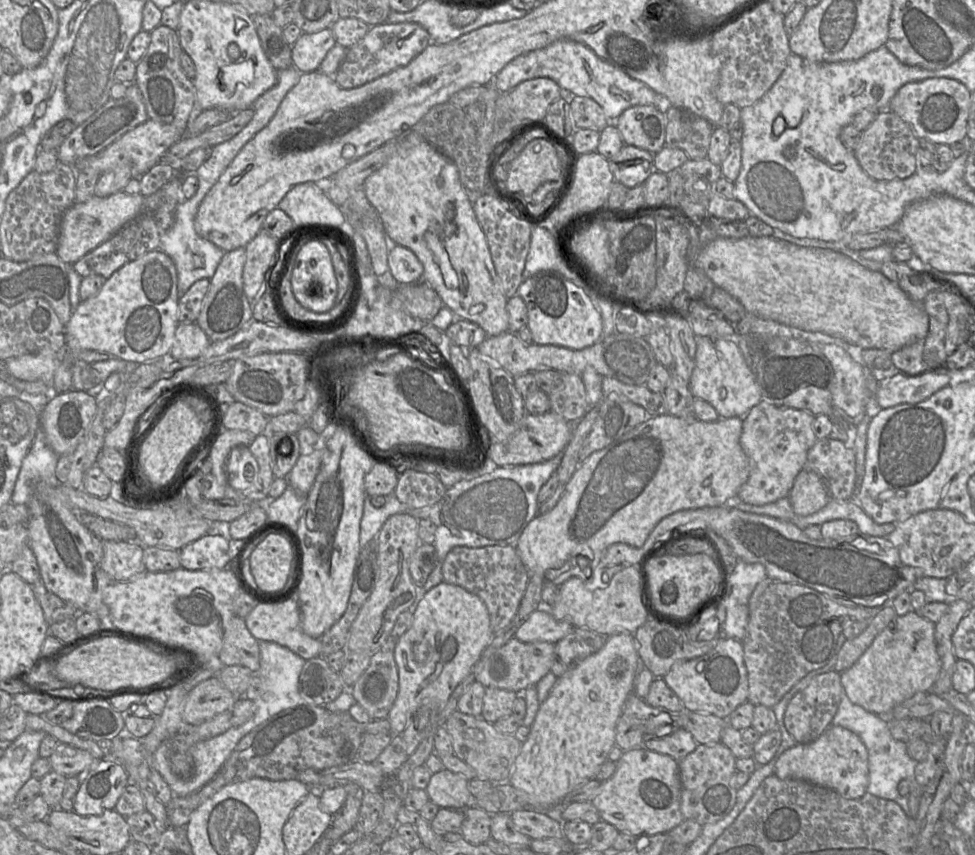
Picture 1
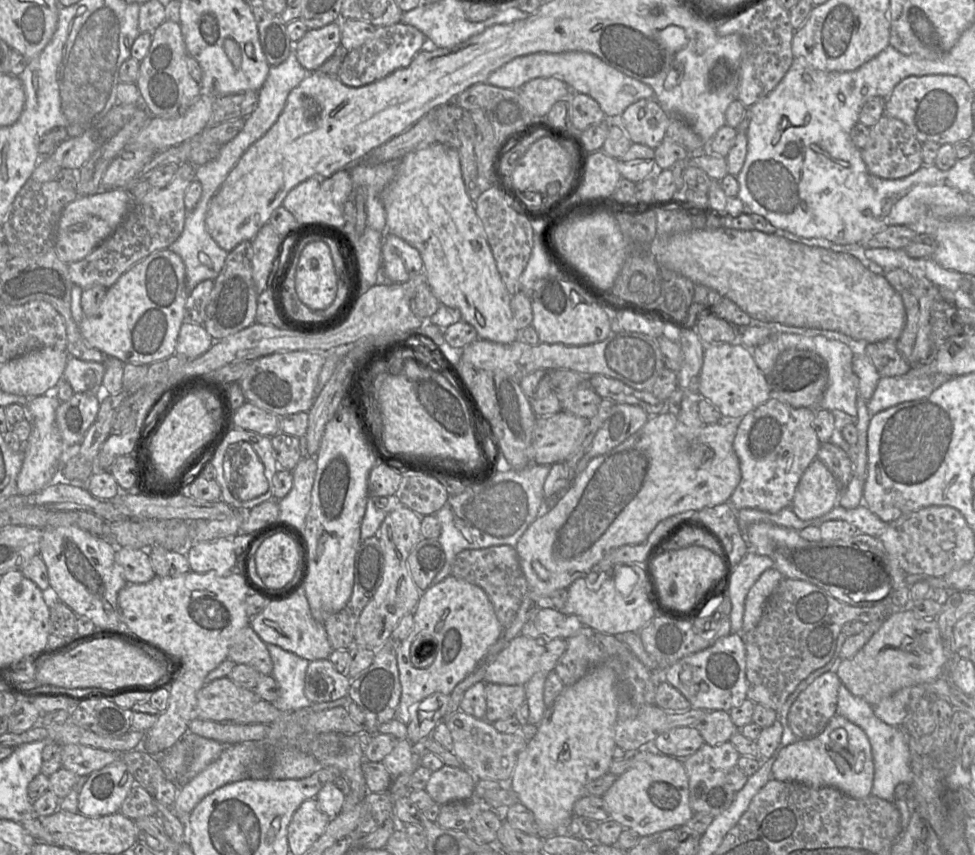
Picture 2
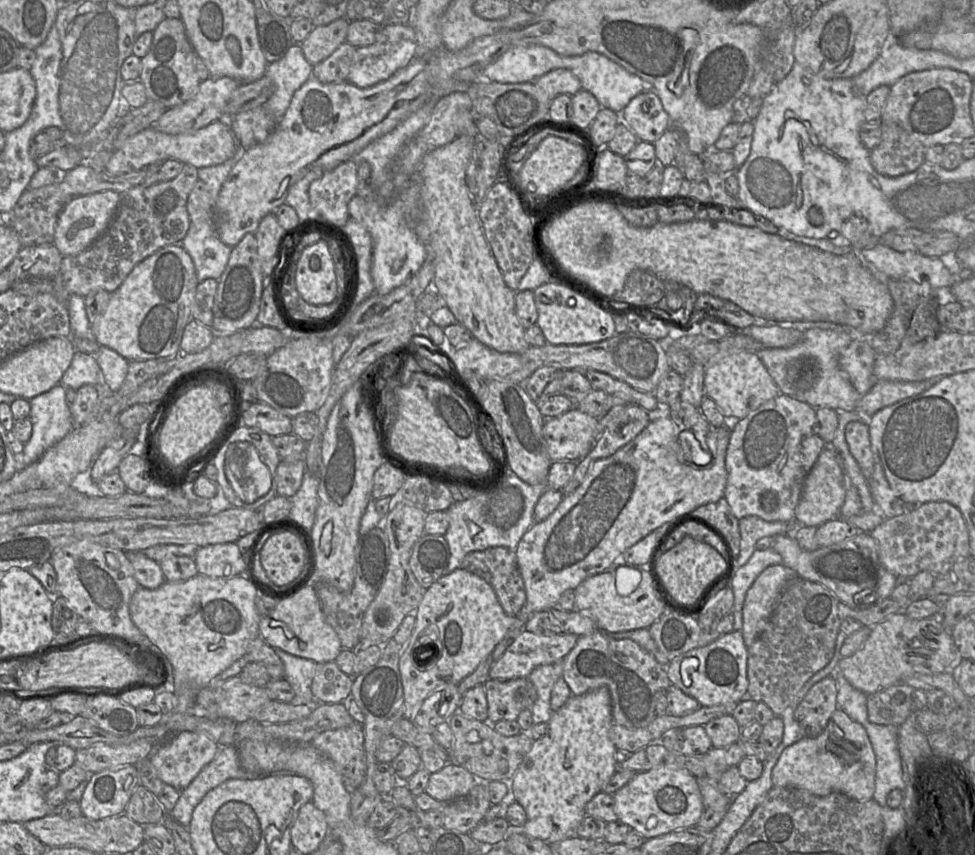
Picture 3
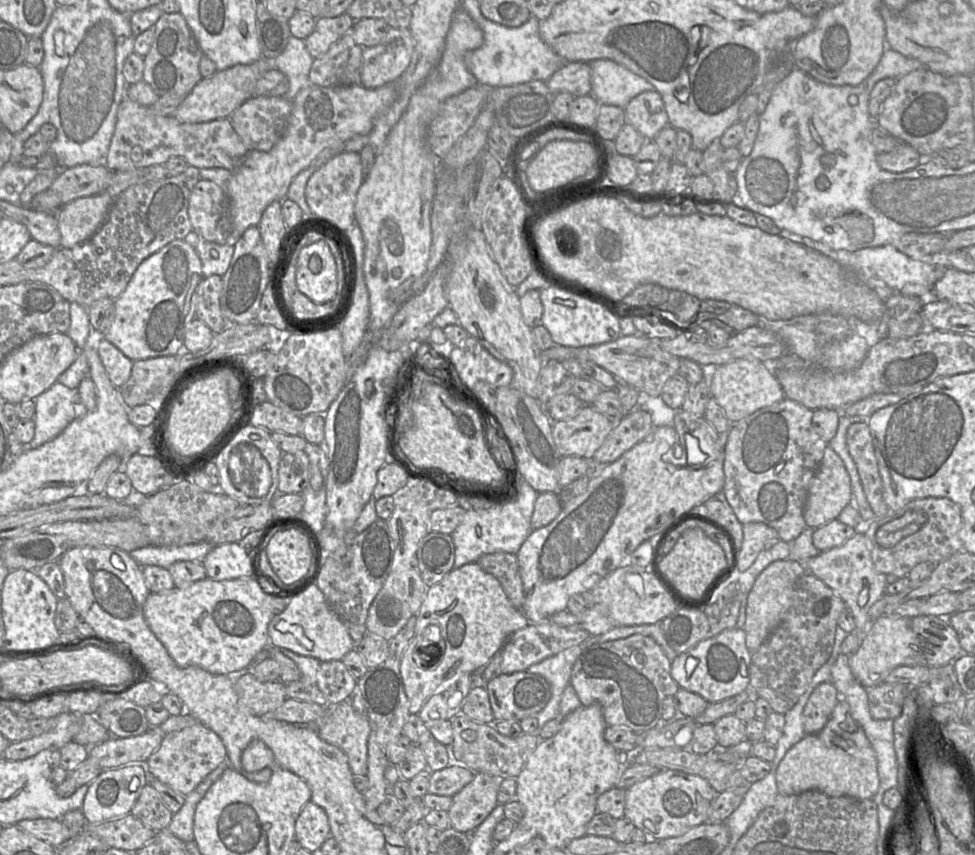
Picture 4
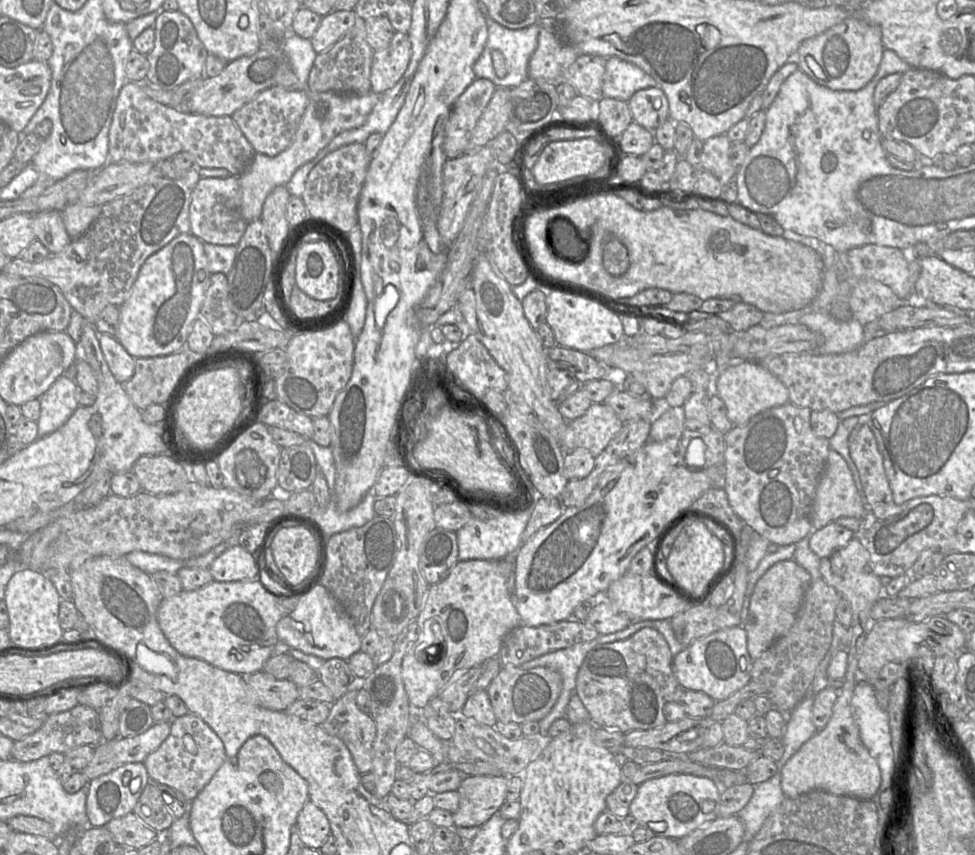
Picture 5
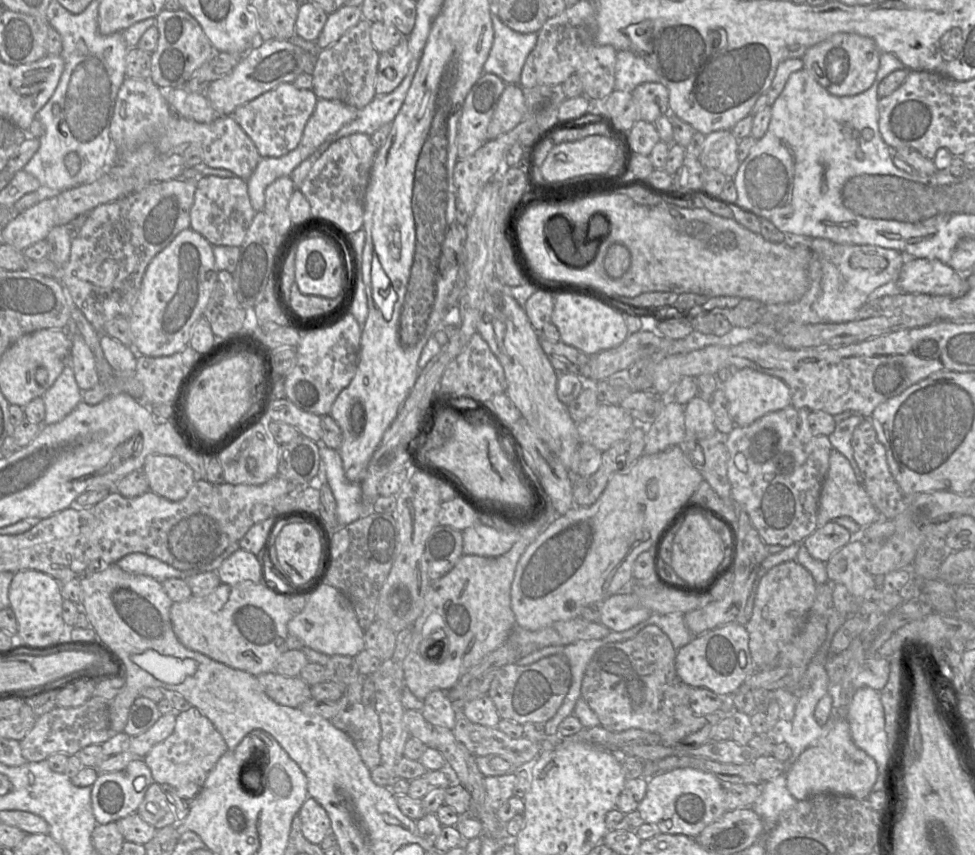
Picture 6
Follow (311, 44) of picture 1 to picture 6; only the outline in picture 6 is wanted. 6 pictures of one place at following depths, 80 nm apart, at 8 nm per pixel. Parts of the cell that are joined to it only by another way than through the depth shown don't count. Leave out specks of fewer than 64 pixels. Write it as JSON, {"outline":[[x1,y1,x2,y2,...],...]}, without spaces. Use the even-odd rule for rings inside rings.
{"outline":[[342,6,328,15,327,21,316,40,319,50,326,49,336,43,349,29,362,19,362,11,358,6]]}

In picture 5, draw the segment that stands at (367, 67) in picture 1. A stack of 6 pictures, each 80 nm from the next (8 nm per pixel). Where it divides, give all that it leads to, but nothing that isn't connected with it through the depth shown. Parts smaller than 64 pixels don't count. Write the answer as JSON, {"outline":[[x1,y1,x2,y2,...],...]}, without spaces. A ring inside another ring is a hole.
{"outline":[[395,32,390,45,374,51,371,65,371,91,381,95,393,88,405,73,411,59,407,33]]}

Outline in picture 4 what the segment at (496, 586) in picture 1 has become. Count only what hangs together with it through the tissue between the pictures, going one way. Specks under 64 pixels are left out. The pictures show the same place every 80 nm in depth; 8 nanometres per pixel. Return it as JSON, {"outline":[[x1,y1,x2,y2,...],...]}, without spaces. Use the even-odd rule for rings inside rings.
{"outline":[[506,552,485,554,476,563,500,582,511,604,521,610,524,592,517,556]]}

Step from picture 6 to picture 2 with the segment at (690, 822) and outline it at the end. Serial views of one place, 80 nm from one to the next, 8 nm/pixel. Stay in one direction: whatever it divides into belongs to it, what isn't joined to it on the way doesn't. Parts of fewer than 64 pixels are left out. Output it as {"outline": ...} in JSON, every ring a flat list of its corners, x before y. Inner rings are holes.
{"outline":[[646,747,633,752,631,767,618,776,602,798,610,819,633,830,640,837,683,826,694,814,689,805,689,784,683,761,660,754,654,748]]}

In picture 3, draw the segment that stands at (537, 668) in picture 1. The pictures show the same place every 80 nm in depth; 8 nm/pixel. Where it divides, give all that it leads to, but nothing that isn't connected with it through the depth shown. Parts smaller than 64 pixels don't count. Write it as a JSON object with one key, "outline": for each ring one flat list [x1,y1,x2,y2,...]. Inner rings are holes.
{"outline":[[523,630,491,666,489,678,526,678,538,666,562,661,577,640,574,634,538,635]]}

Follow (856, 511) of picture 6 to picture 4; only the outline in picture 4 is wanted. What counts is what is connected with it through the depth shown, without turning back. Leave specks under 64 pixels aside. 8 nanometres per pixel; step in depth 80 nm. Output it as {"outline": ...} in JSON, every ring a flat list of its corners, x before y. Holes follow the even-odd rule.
{"outline":[[828,445,825,448,824,456,819,468,808,488,806,504,804,507,806,527,818,528,837,519,841,511,851,503,853,503,853,494,850,476,842,459]]}

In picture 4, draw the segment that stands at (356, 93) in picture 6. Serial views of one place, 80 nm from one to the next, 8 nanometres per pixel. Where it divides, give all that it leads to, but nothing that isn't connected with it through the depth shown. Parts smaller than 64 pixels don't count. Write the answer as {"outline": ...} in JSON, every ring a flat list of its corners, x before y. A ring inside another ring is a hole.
{"outline":[[350,32,344,34,322,56,315,58,309,73,309,82,321,87,361,85,363,47,358,45]]}

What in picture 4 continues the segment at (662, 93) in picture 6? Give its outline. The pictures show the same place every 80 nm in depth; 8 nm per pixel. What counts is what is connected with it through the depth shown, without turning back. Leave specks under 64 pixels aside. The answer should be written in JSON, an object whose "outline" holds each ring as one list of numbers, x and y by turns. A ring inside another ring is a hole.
{"outline":[[656,90,635,96,624,112,626,123,632,125,646,140,653,140,669,124,662,97]]}

